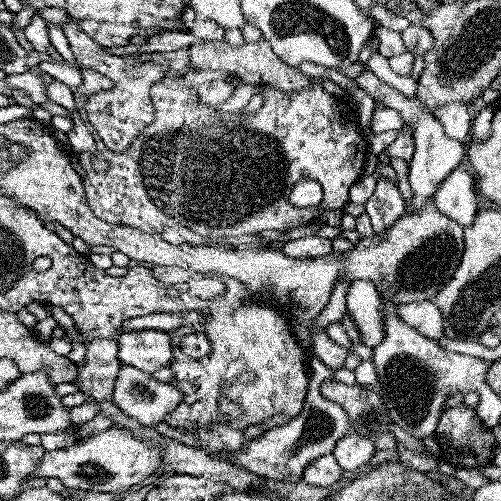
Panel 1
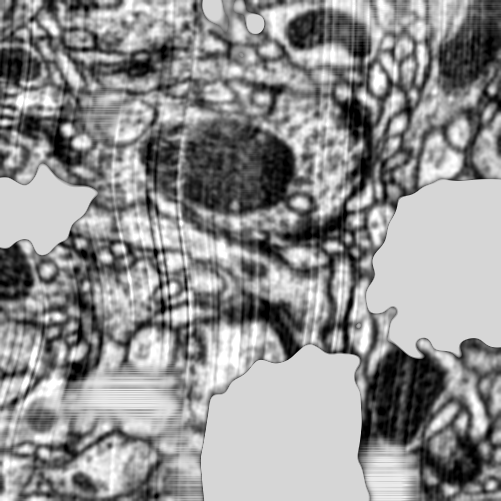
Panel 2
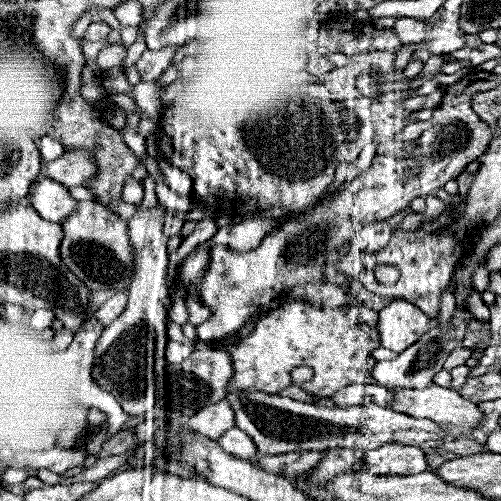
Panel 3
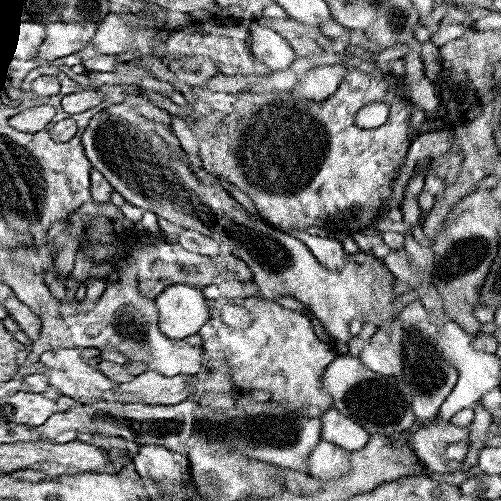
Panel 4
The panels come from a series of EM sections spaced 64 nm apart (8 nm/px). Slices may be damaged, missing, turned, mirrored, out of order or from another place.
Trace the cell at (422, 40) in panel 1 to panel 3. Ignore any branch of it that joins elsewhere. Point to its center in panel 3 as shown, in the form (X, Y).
(97, 32)

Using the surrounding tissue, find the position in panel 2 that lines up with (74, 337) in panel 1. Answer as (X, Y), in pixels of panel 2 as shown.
(88, 346)

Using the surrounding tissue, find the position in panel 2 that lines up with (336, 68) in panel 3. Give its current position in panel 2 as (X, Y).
(170, 102)

